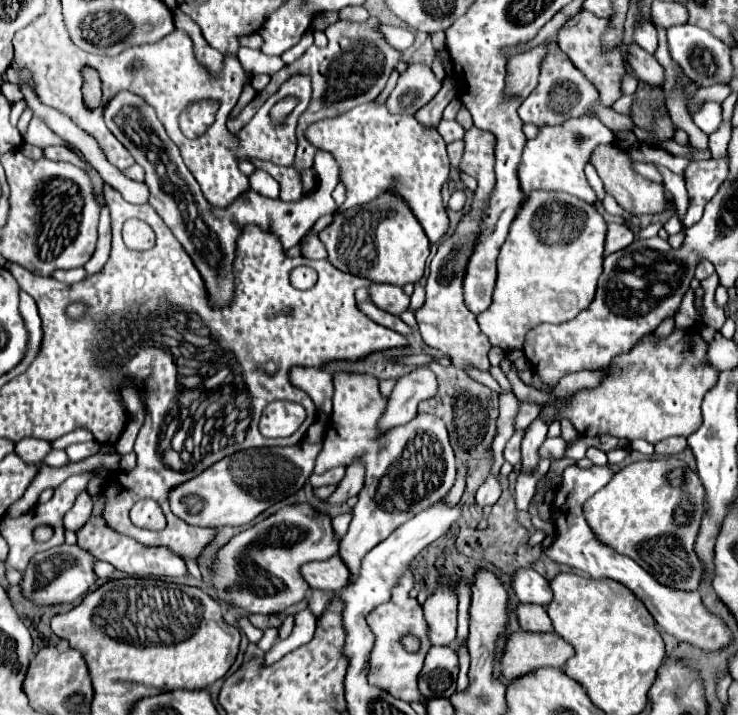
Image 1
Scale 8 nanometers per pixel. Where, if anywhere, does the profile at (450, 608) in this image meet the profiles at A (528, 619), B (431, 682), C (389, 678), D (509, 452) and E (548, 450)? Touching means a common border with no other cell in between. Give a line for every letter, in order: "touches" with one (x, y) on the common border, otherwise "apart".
A: apart
B: touches (441, 645)
C: touches (426, 626)
D: apart
E: apart

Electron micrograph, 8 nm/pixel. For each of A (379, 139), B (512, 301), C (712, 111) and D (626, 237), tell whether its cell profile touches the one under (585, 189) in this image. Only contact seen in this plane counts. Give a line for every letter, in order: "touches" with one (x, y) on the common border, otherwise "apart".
A: apart
B: touches (558, 191)
C: apart
D: apart

